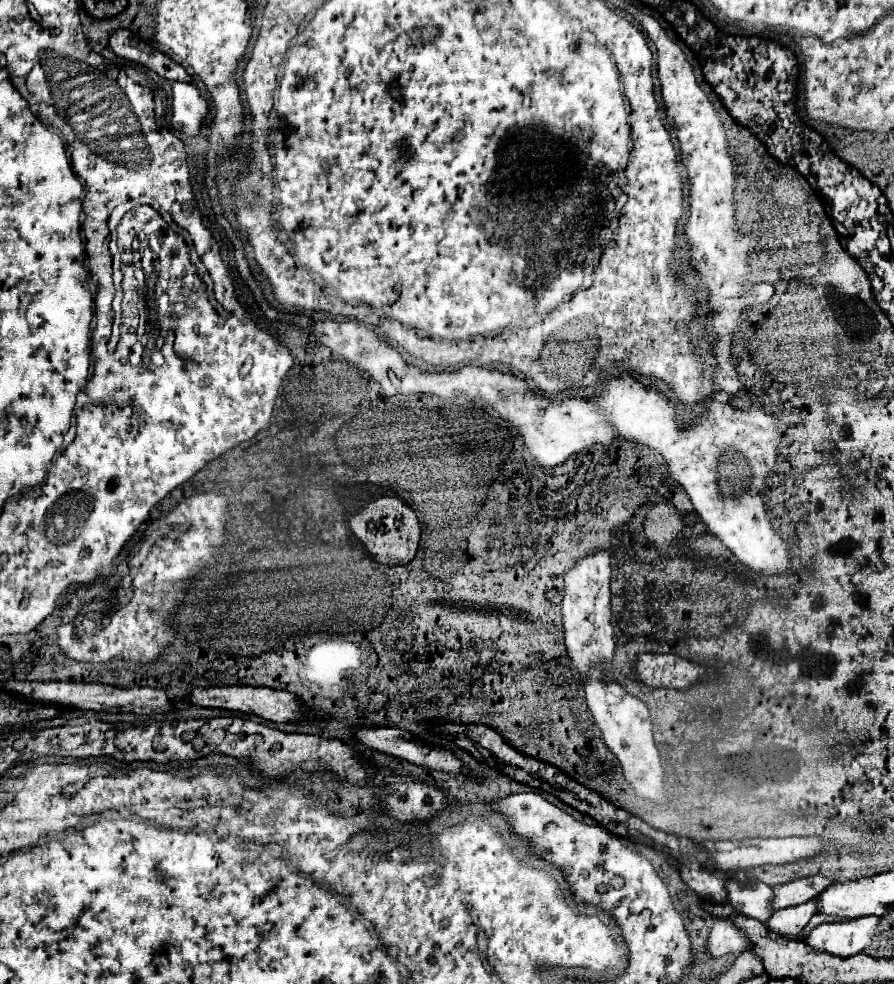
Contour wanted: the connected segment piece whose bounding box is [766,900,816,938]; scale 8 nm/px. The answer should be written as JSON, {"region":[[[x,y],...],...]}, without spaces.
{"region":[[[816,900],[804,902],[800,906],[792,908],[782,908],[772,914],[772,918],[766,922],[768,928],[784,938],[796,938],[800,930],[810,922],[812,914],[816,914]]]}

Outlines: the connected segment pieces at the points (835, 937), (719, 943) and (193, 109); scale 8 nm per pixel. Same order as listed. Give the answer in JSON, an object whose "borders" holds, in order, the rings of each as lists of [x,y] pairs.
{"borders":[[[[864,916],[846,922],[824,922],[816,926],[808,934],[808,938],[804,938],[804,942],[816,952],[846,958],[860,954],[856,950],[864,950],[872,942],[876,926],[878,926],[876,916]]],[[[716,920],[708,942],[704,944],[704,950],[710,956],[724,956],[724,954],[740,954],[744,950],[750,950],[752,944],[746,940],[746,936],[736,930],[736,926],[730,920]]],[[[174,82],[172,92],[172,128],[186,136],[198,136],[208,116],[208,102],[188,82]]]]}

